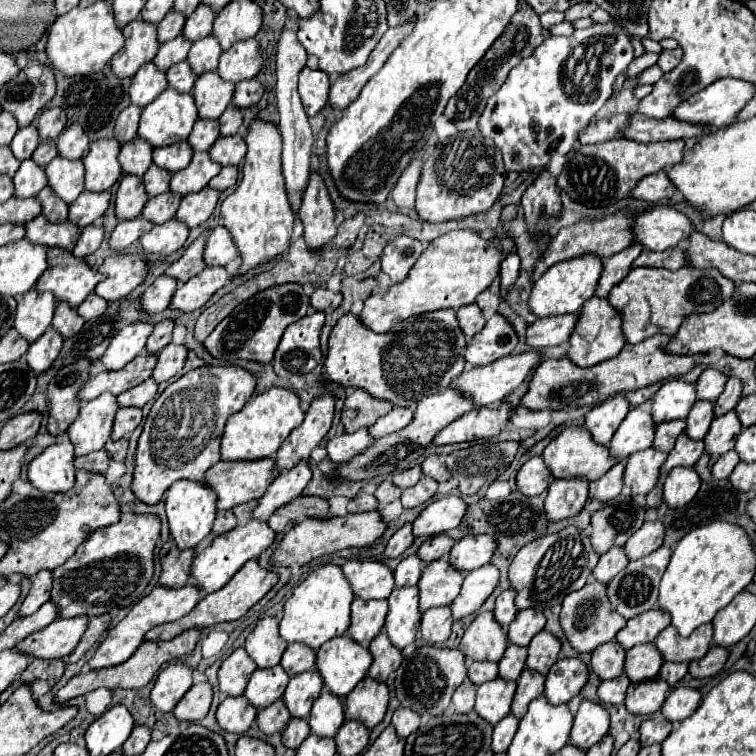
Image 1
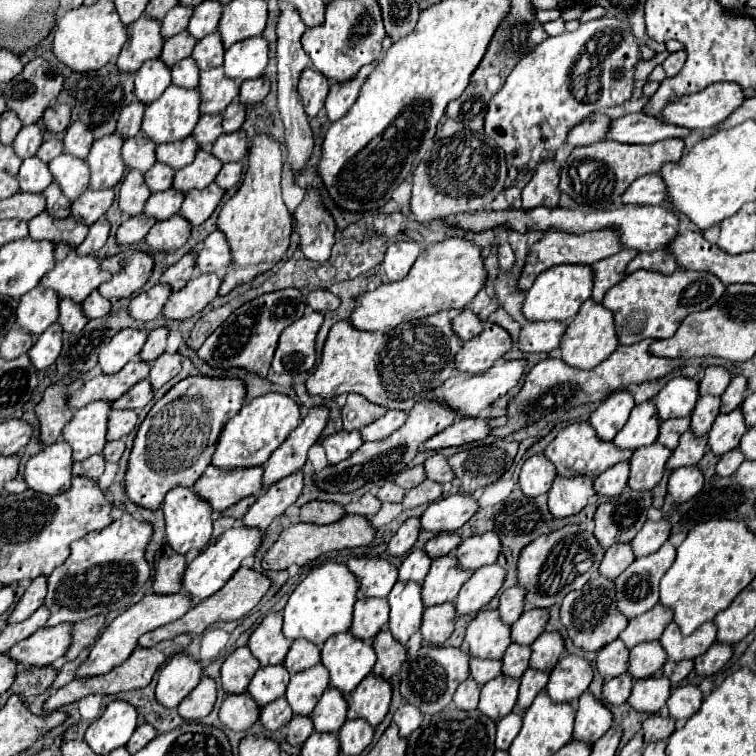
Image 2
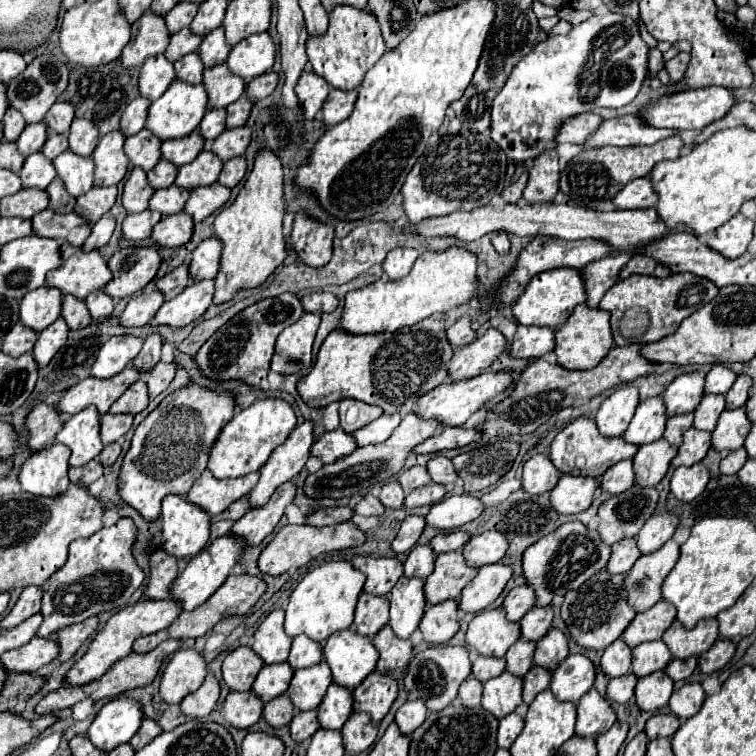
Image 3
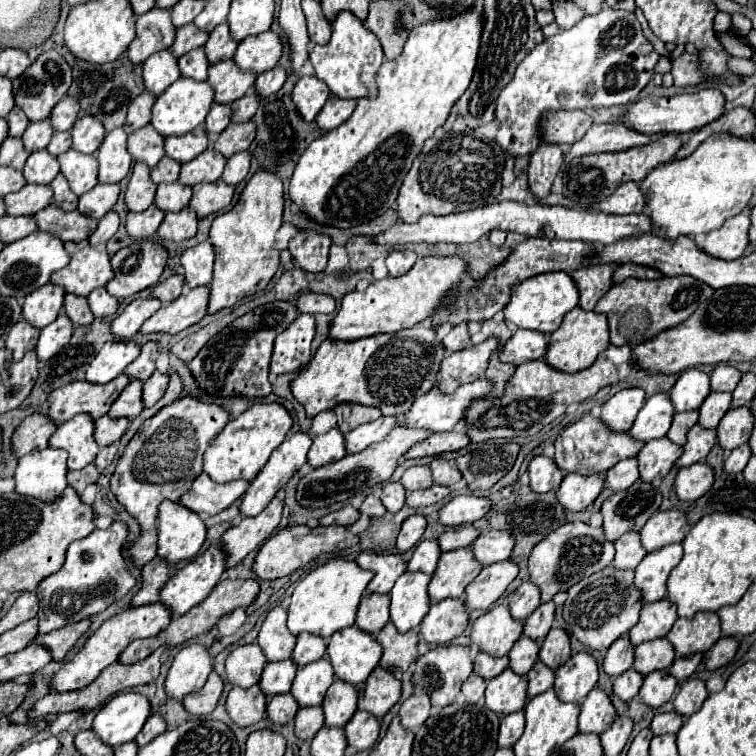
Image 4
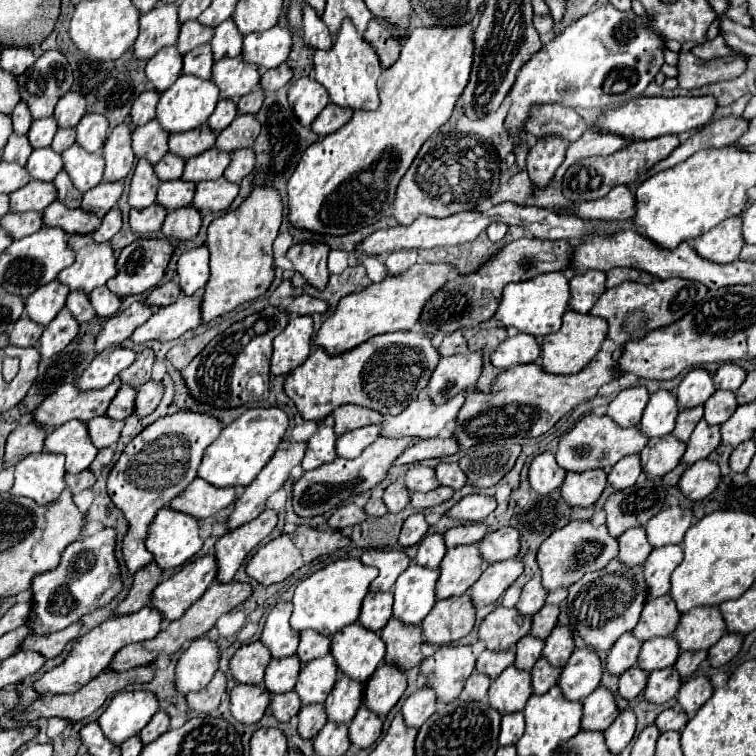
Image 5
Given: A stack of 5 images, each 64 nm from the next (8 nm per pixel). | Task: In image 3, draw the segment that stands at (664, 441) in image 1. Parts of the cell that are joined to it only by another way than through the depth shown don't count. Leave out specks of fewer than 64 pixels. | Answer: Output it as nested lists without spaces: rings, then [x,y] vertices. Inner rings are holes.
[[[684,414],[684,416],[672,416],[666,422],[666,430],[664,430],[664,440],[668,440],[674,448],[678,448],[682,444],[682,432],[686,432],[692,426],[692,418],[694,414]]]

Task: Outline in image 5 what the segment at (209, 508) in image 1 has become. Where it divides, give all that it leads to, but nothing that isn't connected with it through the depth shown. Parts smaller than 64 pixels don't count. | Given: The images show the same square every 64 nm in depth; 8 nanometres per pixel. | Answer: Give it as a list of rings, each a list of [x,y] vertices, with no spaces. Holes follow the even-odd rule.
[[[164,506],[158,510],[150,526],[146,548],[154,554],[154,560],[162,570],[178,568],[202,548],[198,532],[200,524],[194,516]]]

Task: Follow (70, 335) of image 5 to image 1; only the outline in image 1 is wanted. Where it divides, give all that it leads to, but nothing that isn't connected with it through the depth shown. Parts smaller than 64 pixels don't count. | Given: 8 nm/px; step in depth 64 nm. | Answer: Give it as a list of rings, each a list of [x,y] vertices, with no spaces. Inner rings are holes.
[[[48,328],[48,332],[44,332],[44,336],[36,340],[36,344],[30,344],[26,352],[28,366],[34,370],[34,374],[42,374],[52,366],[60,350],[62,350],[62,336],[56,330]]]

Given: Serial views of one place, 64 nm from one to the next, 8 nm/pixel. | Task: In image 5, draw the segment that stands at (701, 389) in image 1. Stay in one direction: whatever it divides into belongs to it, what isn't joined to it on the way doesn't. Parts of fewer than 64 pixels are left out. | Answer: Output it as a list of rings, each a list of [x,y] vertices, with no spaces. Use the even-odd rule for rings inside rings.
[[[726,362],[716,370],[714,386],[716,386],[716,390],[736,392],[736,388],[740,388],[740,384],[744,382],[744,376],[746,376],[746,372],[740,366],[736,366],[734,362]]]

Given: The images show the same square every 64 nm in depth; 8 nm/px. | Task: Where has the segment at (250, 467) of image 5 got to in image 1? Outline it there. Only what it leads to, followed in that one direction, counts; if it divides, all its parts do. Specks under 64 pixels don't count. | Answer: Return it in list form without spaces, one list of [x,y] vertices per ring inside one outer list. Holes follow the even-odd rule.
[[[270,388],[254,396],[240,412],[228,418],[222,436],[222,460],[254,460],[274,456],[286,436],[304,420],[300,398],[288,388]]]

